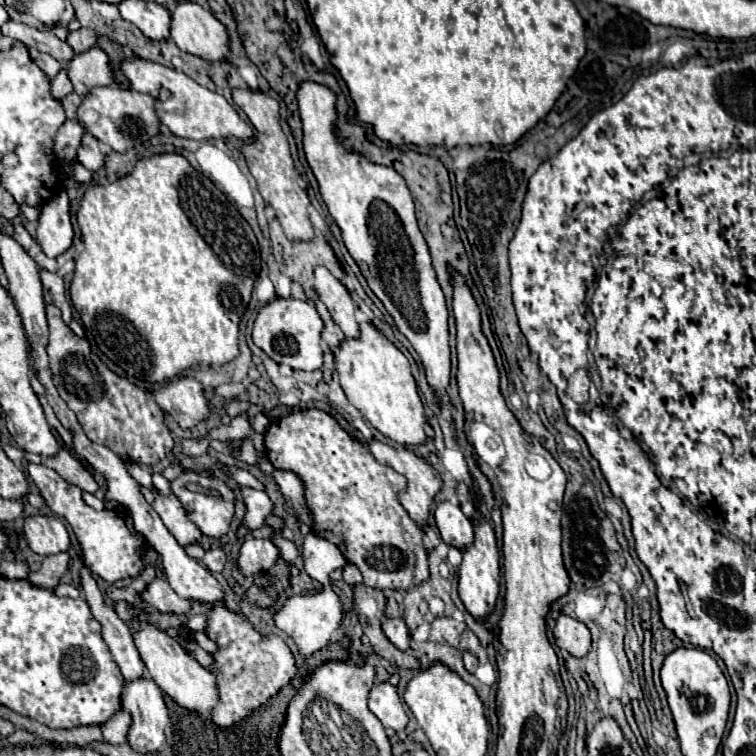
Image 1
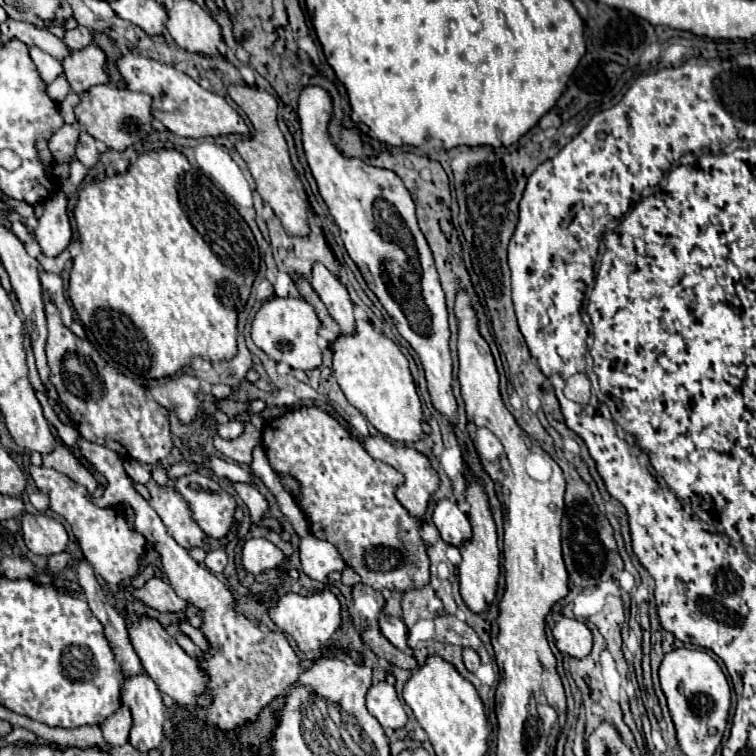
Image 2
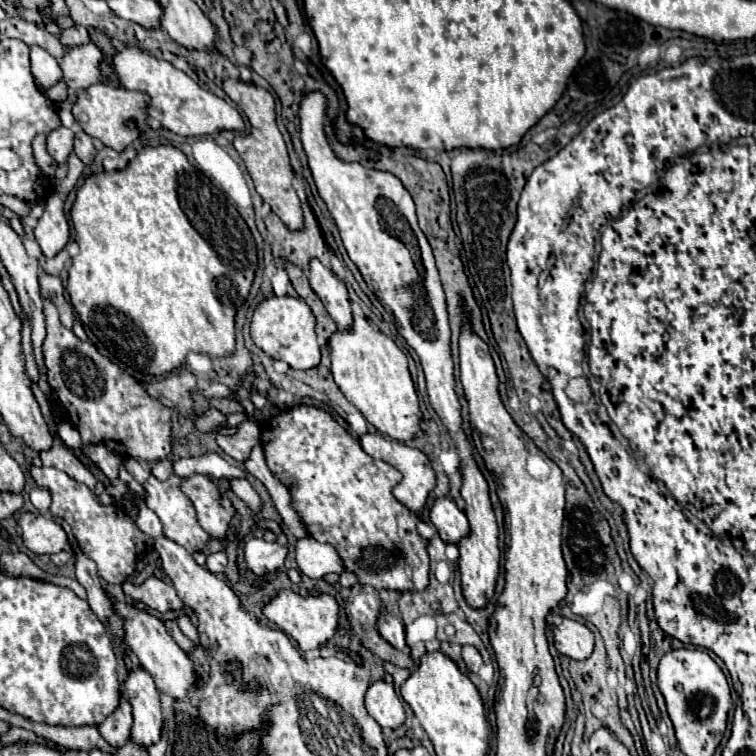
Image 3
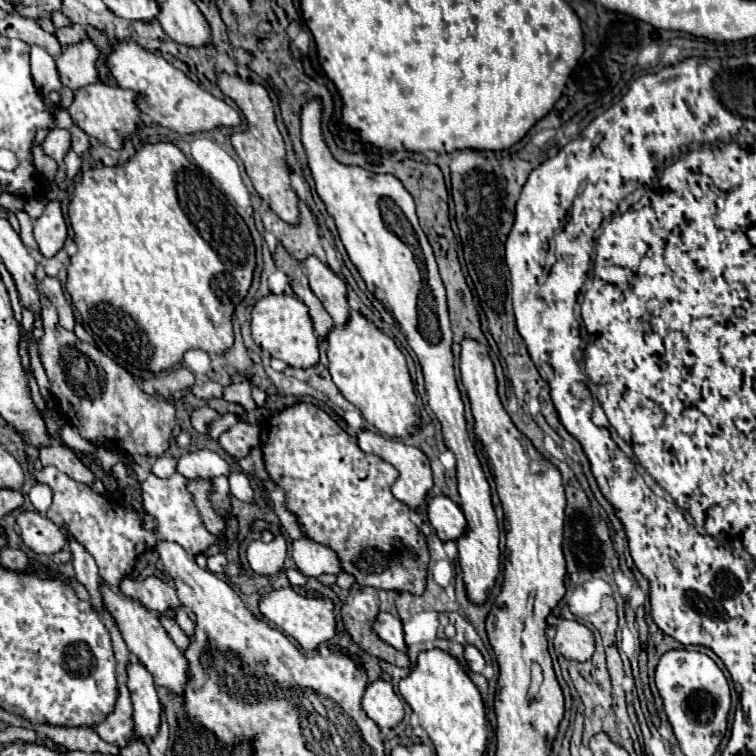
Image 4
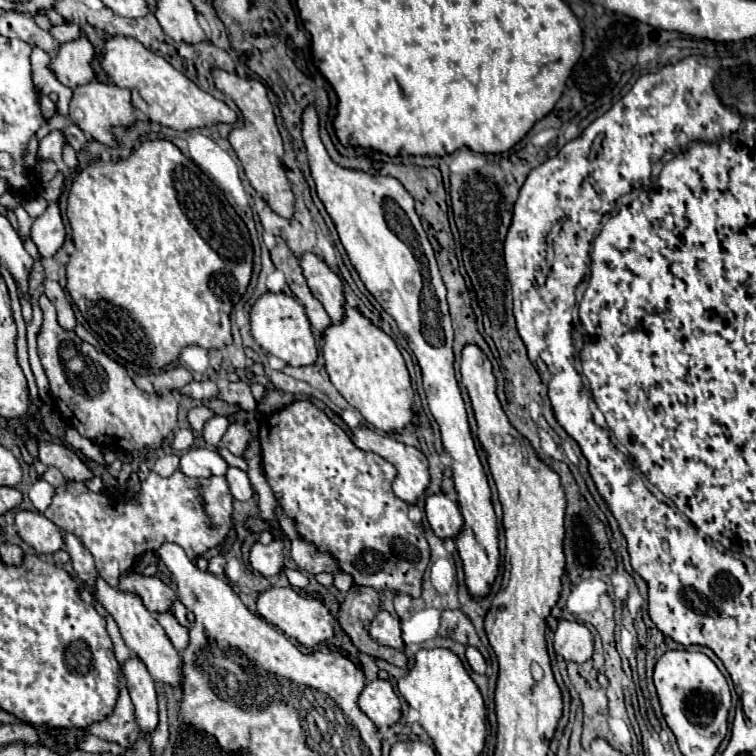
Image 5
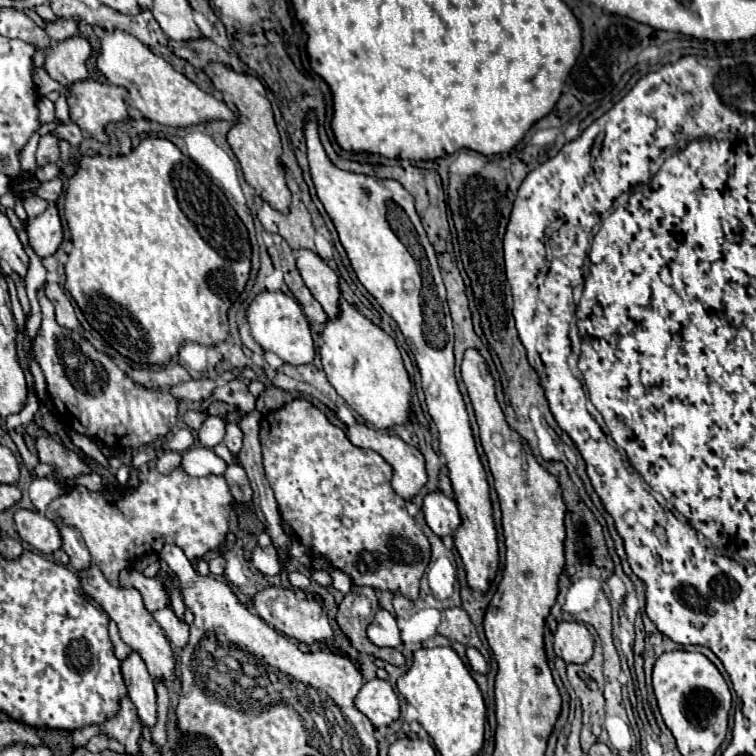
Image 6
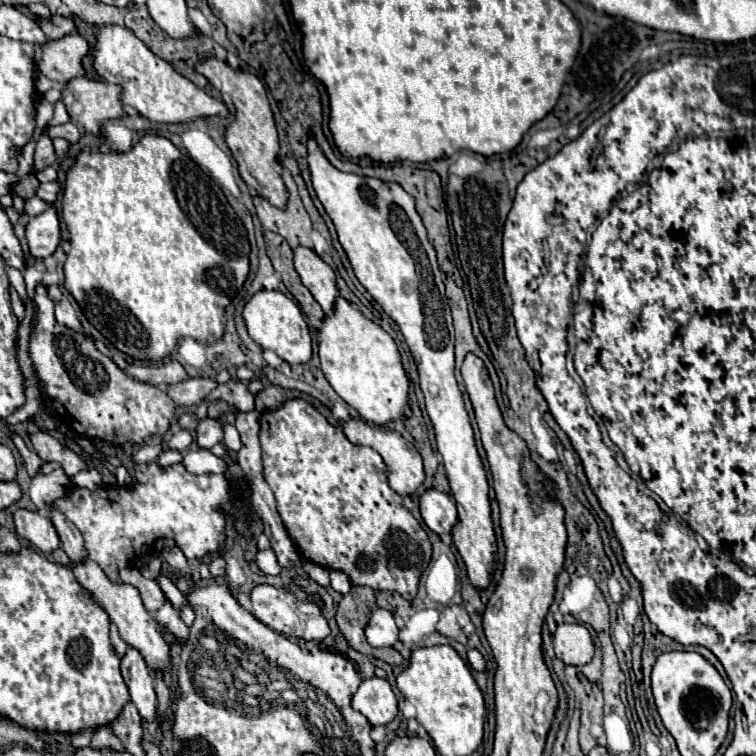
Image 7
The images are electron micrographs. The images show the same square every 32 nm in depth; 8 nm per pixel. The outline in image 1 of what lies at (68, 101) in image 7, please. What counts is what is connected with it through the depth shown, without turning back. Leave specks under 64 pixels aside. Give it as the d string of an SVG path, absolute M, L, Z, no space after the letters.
M96 86L84 96L76 114L78 114L78 122L94 138L108 144L116 152L126 152L138 140L146 142L154 134L158 134L158 116L154 112L154 98L148 94L142 94L142 92L128 90L128 88Z

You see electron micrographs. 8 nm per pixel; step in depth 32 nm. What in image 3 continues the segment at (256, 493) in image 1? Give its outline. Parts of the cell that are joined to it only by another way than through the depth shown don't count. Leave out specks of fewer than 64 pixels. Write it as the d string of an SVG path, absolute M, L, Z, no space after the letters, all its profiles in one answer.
M230 478L230 488L232 488L232 492L234 492L240 500L244 500L254 512L260 510L260 506L262 506L260 496L254 492L254 488L250 486L250 482L248 482L246 478Z

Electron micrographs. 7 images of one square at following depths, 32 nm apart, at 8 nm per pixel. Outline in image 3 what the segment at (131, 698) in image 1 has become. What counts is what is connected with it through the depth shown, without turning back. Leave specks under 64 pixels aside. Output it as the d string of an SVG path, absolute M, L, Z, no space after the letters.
M142 666L130 668L126 680L126 696L134 708L132 742L148 748L150 744L158 742L164 718L160 708L160 694L152 676Z

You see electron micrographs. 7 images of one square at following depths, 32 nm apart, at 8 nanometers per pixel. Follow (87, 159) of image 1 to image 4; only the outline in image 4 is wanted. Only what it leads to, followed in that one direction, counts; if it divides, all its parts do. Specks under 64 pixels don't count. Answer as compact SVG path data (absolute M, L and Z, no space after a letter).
M74 124L70 130L70 140L72 140L72 150L78 154L78 156L82 156L88 148L90 148L90 138Z

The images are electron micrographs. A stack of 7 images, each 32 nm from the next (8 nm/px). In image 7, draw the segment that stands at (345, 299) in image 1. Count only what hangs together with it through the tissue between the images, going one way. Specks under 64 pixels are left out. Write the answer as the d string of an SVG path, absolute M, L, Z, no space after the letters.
M298 246L294 250L294 268L302 284L312 292L324 314L332 314L334 298L338 296L334 270L310 248Z

